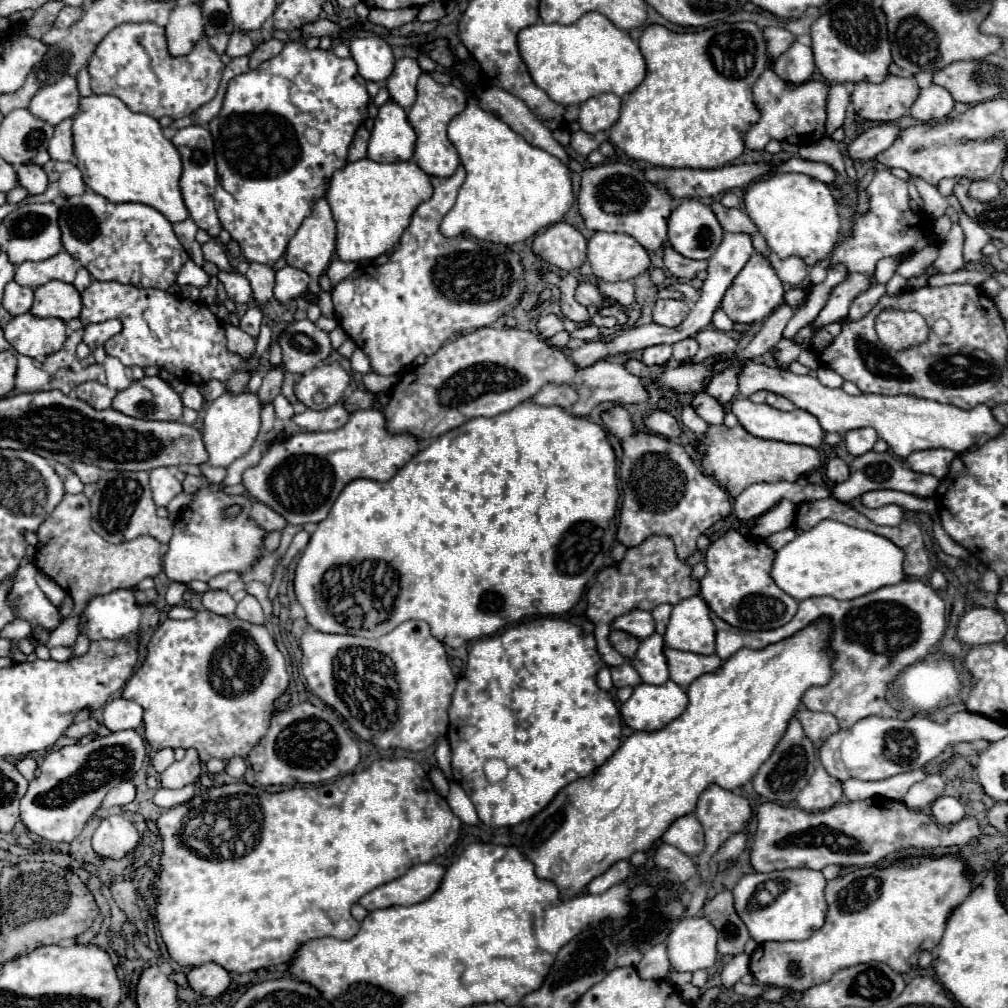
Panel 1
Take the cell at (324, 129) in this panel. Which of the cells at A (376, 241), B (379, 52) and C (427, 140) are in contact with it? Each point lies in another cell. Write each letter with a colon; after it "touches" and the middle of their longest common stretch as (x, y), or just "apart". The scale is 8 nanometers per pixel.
A: touches (331, 178)
B: touches (358, 69)
C: apart

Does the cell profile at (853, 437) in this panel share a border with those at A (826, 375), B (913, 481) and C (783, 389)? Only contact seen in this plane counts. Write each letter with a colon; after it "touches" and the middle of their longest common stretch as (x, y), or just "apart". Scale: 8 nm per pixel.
A: apart
B: touches (863, 453)
C: touches (864, 427)

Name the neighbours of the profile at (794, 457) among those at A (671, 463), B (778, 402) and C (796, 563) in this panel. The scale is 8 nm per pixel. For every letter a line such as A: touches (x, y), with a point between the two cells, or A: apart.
A: touches (718, 484)
B: apart
C: apart

